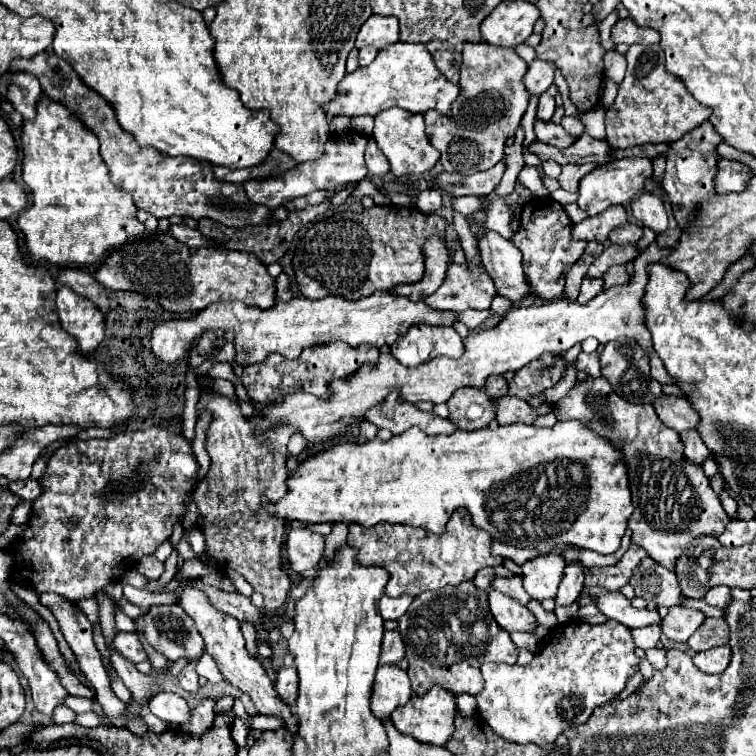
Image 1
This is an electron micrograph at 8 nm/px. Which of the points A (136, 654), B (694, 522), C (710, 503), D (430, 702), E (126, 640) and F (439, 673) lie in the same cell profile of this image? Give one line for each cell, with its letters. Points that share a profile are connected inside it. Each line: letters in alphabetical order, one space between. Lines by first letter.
A E
B C
D
F

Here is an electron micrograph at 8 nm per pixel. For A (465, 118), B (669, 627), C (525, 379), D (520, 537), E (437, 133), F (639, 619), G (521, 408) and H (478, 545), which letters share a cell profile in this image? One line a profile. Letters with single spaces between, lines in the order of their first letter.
A E
B
C
D
F
G
H

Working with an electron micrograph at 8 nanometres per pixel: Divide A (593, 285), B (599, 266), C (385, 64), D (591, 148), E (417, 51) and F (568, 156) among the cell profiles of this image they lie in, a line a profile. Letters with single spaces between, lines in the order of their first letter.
A
B
C E
D F

